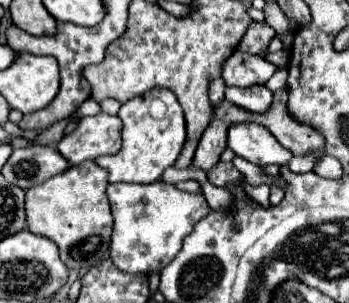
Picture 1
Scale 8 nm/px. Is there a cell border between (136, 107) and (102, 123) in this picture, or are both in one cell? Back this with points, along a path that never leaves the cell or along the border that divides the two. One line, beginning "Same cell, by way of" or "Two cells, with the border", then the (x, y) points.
Two cells, with the border (95, 161), (99, 156), (117, 154), (117, 152), (121, 150), (122, 120), (118, 117), (118, 115)

